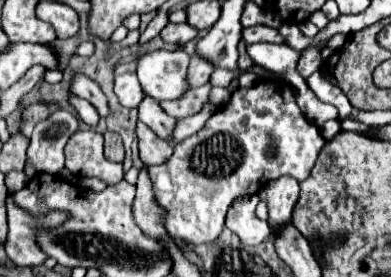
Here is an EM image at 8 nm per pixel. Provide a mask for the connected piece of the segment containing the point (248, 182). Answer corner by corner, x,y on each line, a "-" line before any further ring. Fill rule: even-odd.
257,82
253,88
237,88
231,102
215,112
197,134
181,140
165,164
147,168
155,200
165,210
165,230
171,238
181,238
189,244
209,244
217,240
225,228
225,214
237,198
257,194
261,186
279,176
291,176
299,182
305,180
323,146
325,140
319,128
311,126
299,110
289,82

